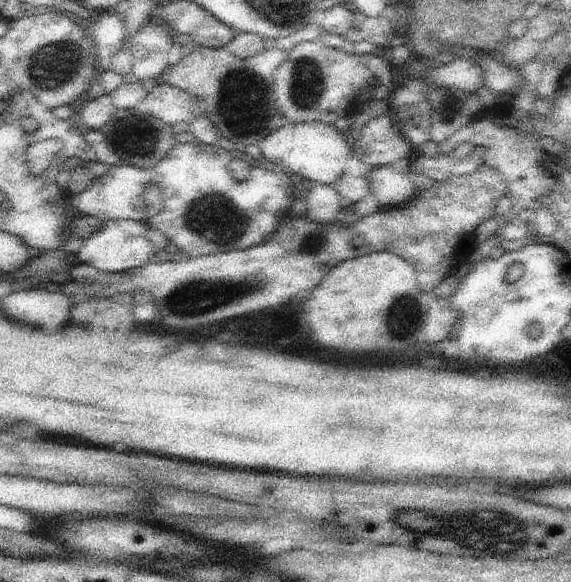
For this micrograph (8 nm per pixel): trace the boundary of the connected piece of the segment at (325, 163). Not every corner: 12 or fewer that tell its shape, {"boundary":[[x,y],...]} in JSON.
{"boundary":[[323,121],[269,133],[261,155],[287,173],[333,185],[349,143]]}

